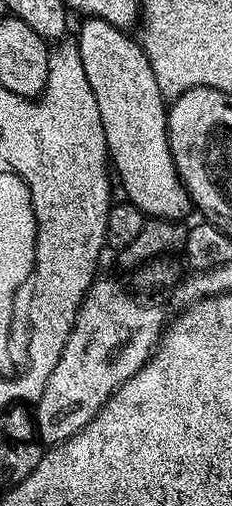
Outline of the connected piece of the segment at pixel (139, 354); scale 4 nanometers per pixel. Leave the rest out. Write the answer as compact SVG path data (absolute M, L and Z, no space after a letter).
M100 277L84 296L66 349L62 349L42 397L34 404L41 444L55 445L74 437L103 409L108 398L152 358L166 330L164 311L152 303L144 304L139 294L129 291L116 279Z

